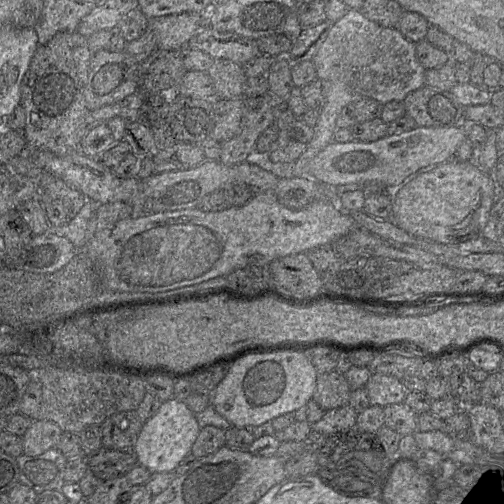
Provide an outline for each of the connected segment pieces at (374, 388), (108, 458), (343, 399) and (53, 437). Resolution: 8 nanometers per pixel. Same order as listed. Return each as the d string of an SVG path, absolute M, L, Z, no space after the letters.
M372 374L364 389L370 400L370 406L382 408L404 403L408 393L402 380L384 374Z
M101 447L95 454L86 457L89 471L101 480L125 475L138 464L138 456L134 447Z
M334 370L319 374L313 400L327 411L350 404L351 393L345 375Z
M33 420L22 436L23 452L29 456L37 456L57 447L62 433L61 427L53 421Z

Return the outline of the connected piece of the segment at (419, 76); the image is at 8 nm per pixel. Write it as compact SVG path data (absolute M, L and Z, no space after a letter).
M351 8L331 25L312 62L316 80L348 82L356 92L356 100L372 98L382 104L404 101L410 92L425 85L426 70L417 59L415 43L397 28L380 26Z

